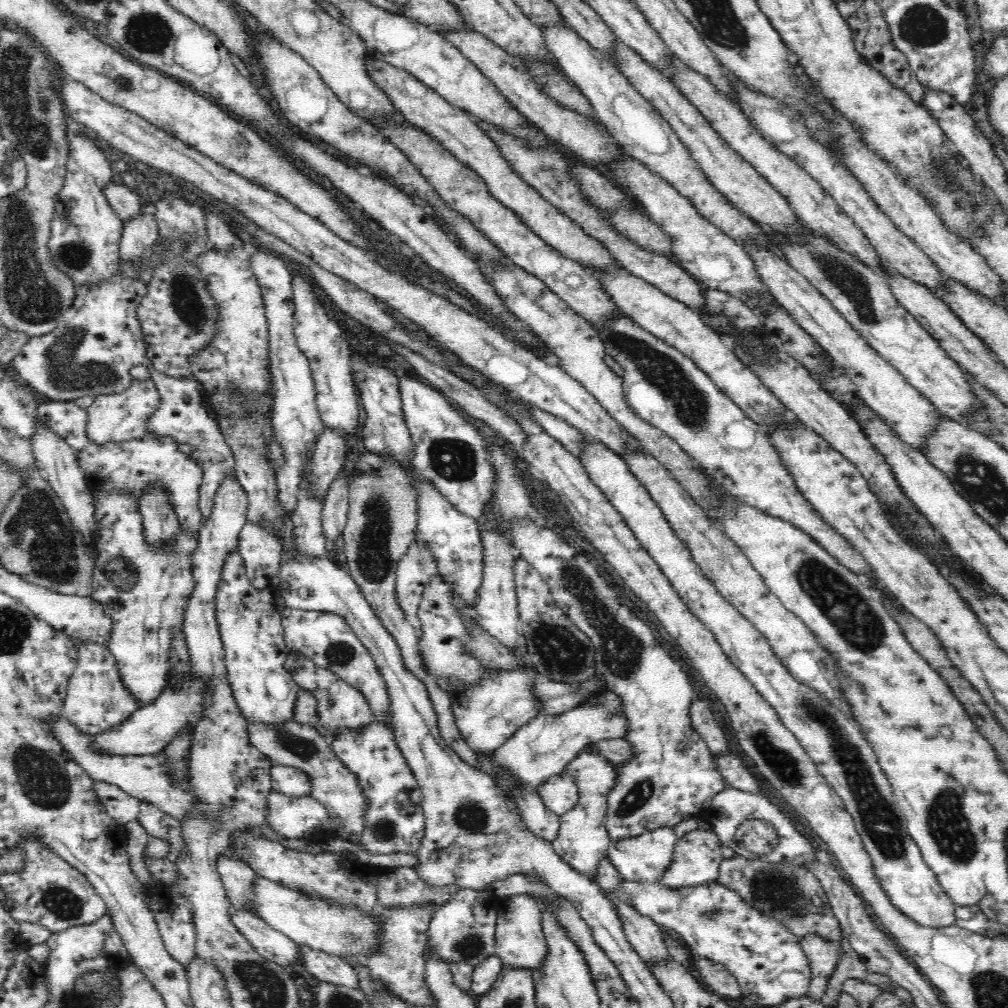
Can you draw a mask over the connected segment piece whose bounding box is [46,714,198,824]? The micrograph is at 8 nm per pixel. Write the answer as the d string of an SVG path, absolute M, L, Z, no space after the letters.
M63 714L52 716L46 720L46 725L50 727L52 735L60 741L62 747L71 755L71 758L88 774L93 780L100 780L118 786L124 793L138 798L140 802L146 802L158 807L158 809L184 824L190 812L194 812L198 797L192 787L192 774L190 766L185 769L185 780L176 783L176 773L170 765L170 759L166 755L166 750L157 754L142 756L118 755L98 751L95 747L93 735L82 732L74 726Z

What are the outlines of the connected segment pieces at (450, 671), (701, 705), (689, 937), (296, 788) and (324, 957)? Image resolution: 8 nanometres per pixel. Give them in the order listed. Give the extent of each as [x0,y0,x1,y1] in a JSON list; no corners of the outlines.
[[417,574,488,693],[690,696,730,760],[618,880,812,1007],[271,764,312,797],[299,945,360,991]]

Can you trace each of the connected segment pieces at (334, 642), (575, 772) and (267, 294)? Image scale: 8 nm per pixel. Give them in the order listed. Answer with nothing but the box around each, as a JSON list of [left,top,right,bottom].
[[281,607,391,723],[552,744,620,879],[251,246,324,512]]

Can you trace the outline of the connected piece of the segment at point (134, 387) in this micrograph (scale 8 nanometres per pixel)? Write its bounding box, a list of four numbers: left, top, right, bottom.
[86,377,160,446]

